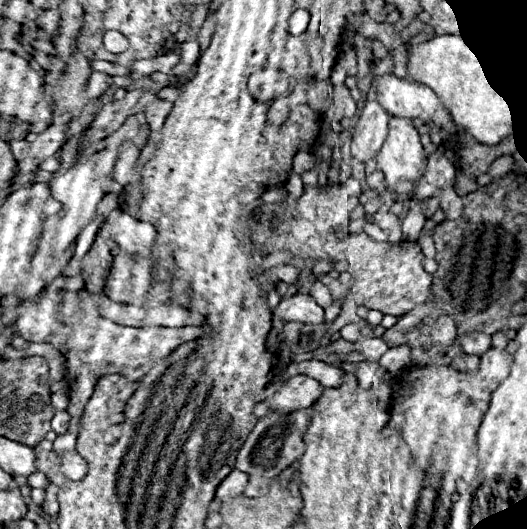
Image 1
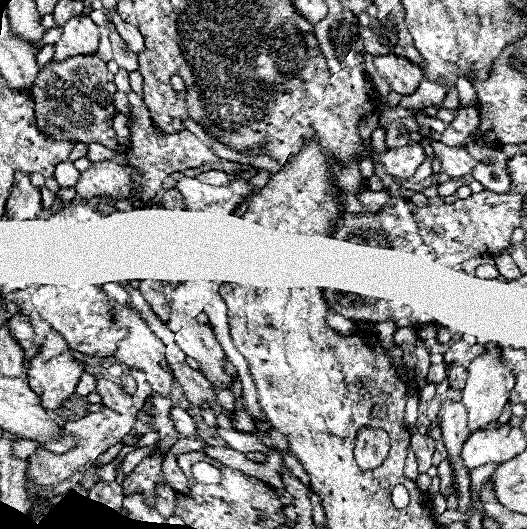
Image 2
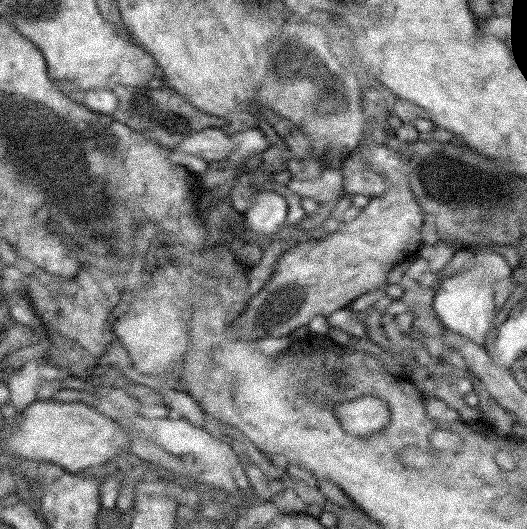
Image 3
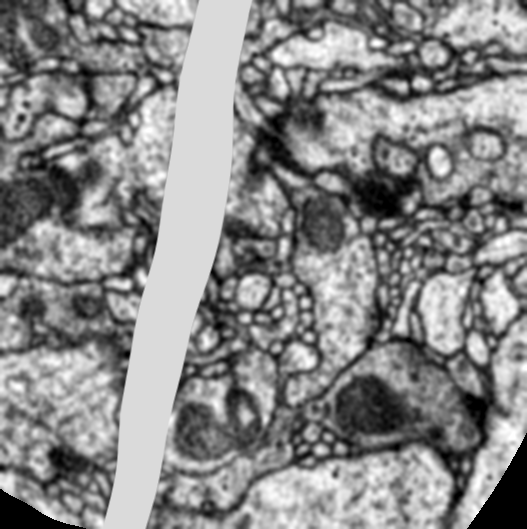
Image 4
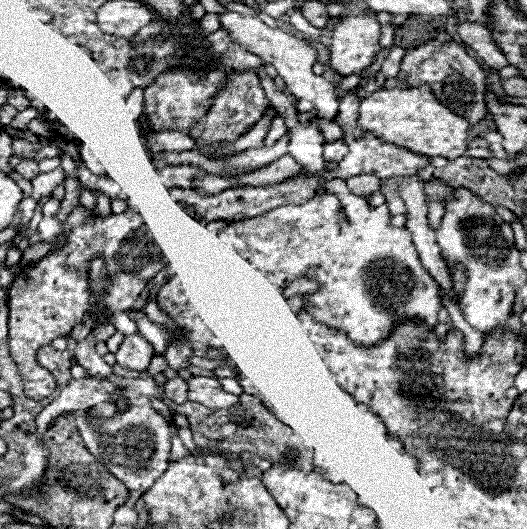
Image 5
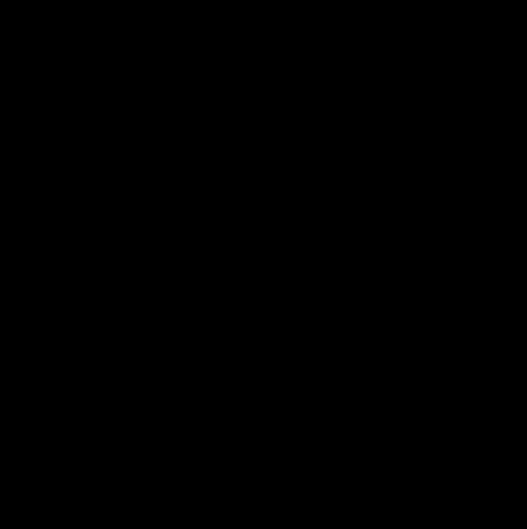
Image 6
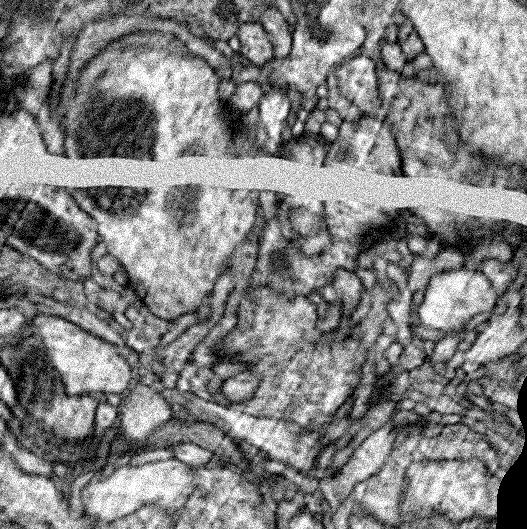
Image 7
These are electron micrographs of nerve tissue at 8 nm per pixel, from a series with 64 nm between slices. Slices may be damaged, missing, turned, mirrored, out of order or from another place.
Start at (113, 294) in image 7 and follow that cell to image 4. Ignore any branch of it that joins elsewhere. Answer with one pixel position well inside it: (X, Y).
(163, 75)

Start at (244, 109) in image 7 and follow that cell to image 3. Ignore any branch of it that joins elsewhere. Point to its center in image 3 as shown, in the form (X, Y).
(244, 193)

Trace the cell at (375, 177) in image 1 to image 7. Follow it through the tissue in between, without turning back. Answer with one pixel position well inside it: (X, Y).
(411, 359)

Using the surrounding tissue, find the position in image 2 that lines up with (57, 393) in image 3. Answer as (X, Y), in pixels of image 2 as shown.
(109, 207)

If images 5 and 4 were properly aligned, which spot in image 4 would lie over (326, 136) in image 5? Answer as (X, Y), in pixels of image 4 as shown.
(267, 72)

